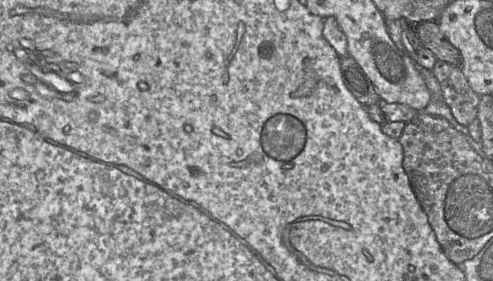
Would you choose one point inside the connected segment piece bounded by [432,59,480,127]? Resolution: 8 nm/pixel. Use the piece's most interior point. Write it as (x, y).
(463, 102)

